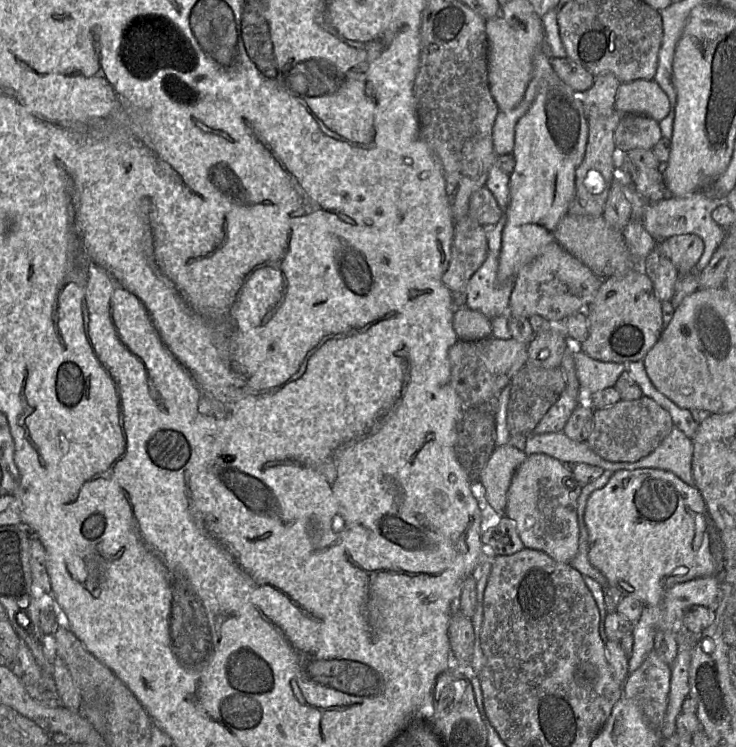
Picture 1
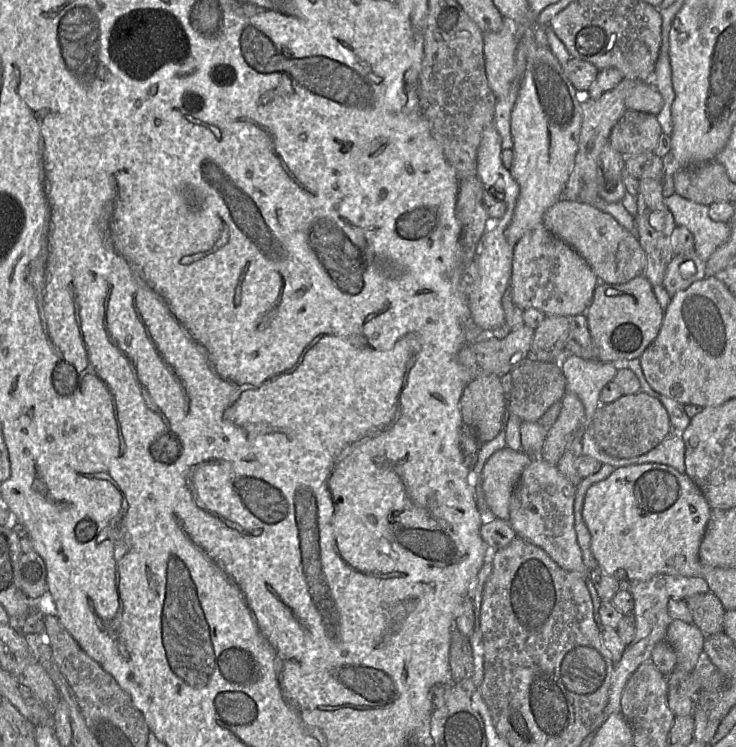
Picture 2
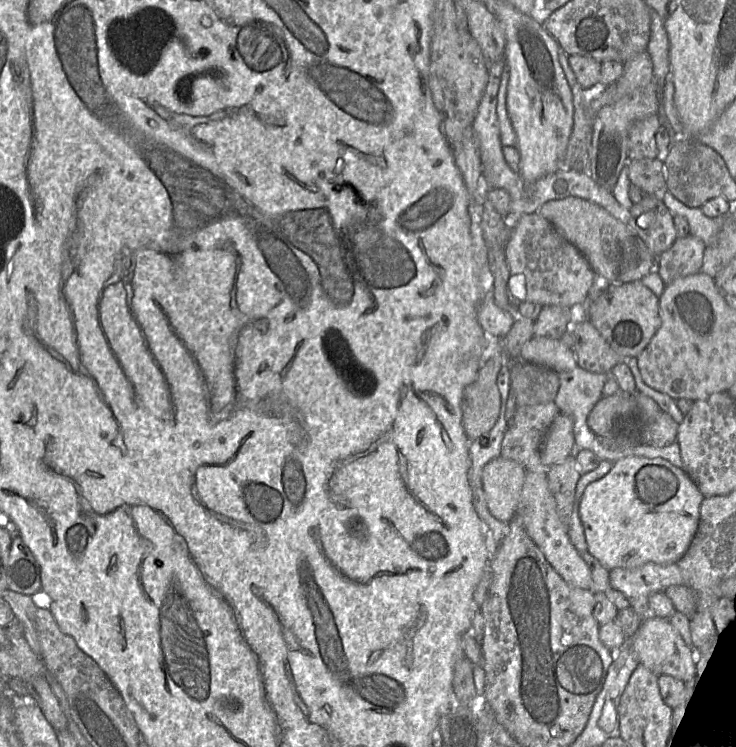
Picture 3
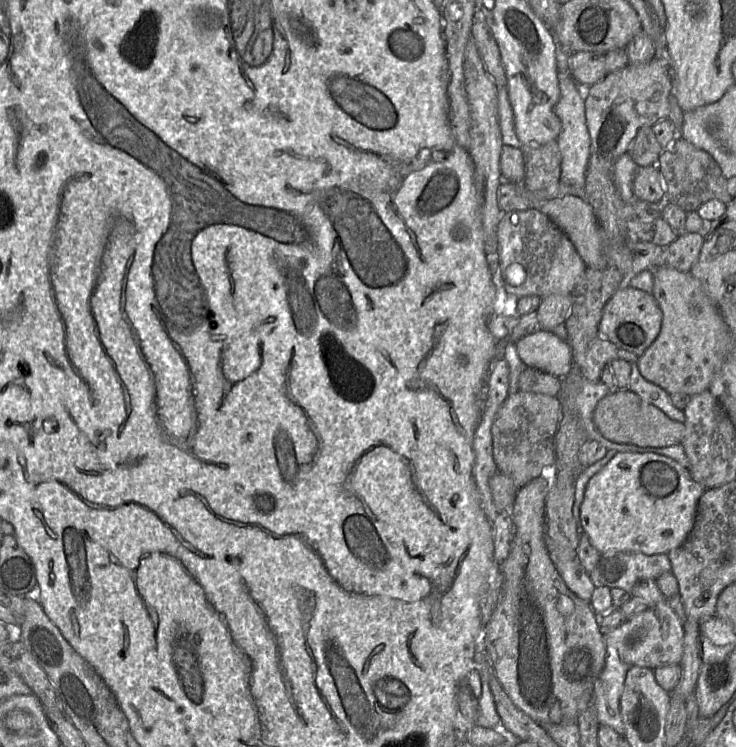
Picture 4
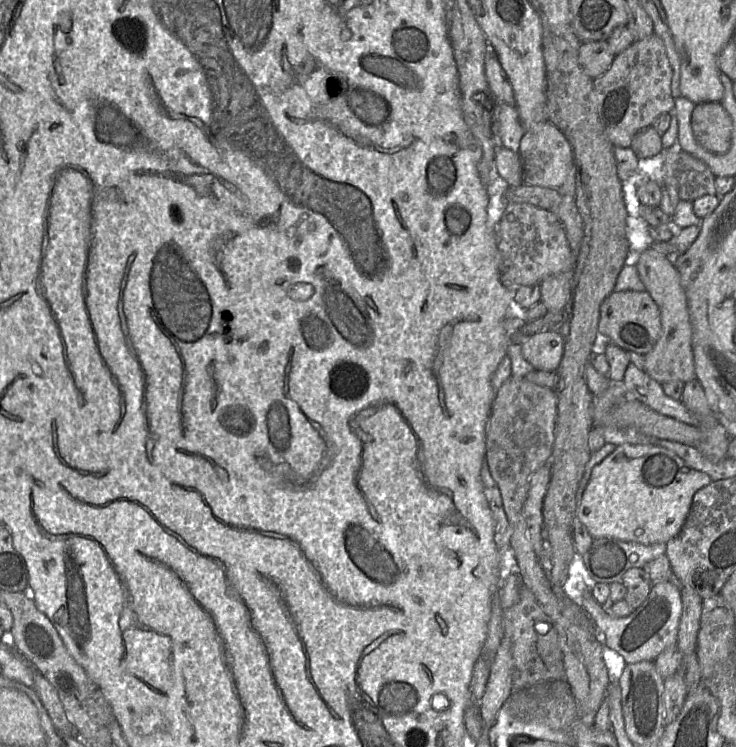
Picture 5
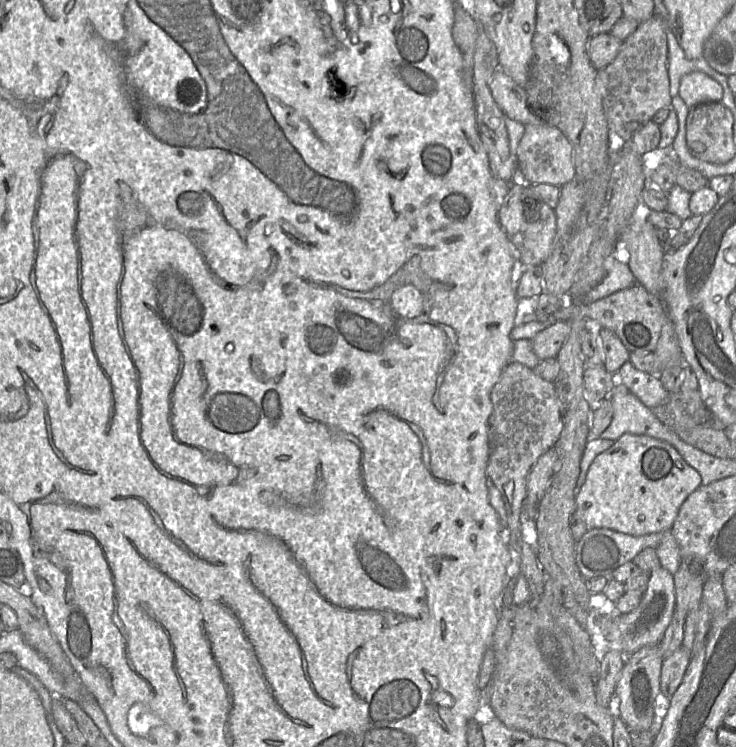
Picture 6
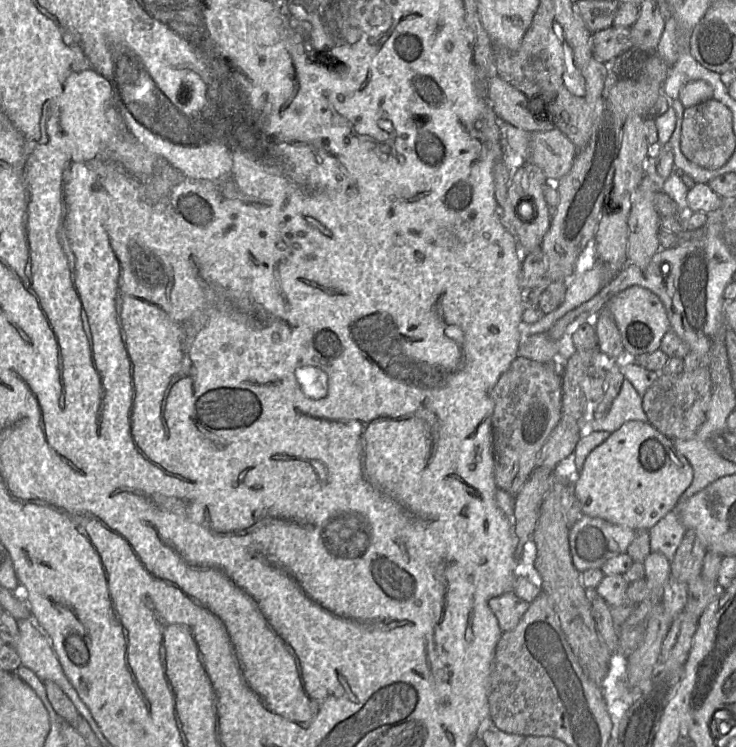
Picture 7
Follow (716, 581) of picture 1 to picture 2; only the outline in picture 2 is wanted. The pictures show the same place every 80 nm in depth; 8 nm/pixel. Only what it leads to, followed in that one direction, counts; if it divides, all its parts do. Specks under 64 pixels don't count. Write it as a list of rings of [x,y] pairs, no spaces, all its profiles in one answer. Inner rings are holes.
[[[666,574],[656,575],[646,581],[632,581],[629,584],[622,584],[622,588],[627,589],[634,600],[636,631],[632,642],[626,646],[620,661],[614,664],[608,703],[604,710],[605,720],[609,715],[621,711],[621,696],[628,679],[640,664],[651,660],[654,646],[666,639],[668,627],[673,620],[668,613],[668,602],[671,599],[684,601],[687,597],[710,592],[709,585],[703,578]]]

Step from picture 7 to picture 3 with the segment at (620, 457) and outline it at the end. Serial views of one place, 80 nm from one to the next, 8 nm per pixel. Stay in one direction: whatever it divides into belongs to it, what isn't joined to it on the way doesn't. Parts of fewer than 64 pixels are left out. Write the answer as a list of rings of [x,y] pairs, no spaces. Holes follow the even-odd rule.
[[[626,457],[616,461],[604,477],[590,483],[582,496],[579,514],[588,551],[608,570],[633,569],[646,563],[676,563],[695,536],[704,496],[681,468],[662,458]]]

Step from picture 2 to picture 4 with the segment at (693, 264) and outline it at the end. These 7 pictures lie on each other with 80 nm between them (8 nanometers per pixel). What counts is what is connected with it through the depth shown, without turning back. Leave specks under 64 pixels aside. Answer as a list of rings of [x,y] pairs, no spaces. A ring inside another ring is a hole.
[[[700,233],[679,234],[668,246],[668,255],[664,266],[689,273],[698,260],[705,238]]]

